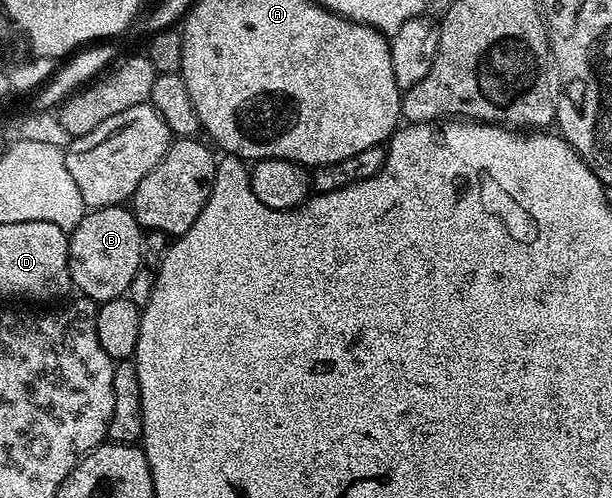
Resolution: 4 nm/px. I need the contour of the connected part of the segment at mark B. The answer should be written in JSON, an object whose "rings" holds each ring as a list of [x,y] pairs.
{"rings":[[[124,205],[85,212],[78,227],[70,231],[68,239],[68,266],[72,285],[80,288],[87,300],[97,303],[125,296],[130,279],[134,279],[134,275],[142,268],[143,235],[142,226],[136,222],[131,208]]]}

